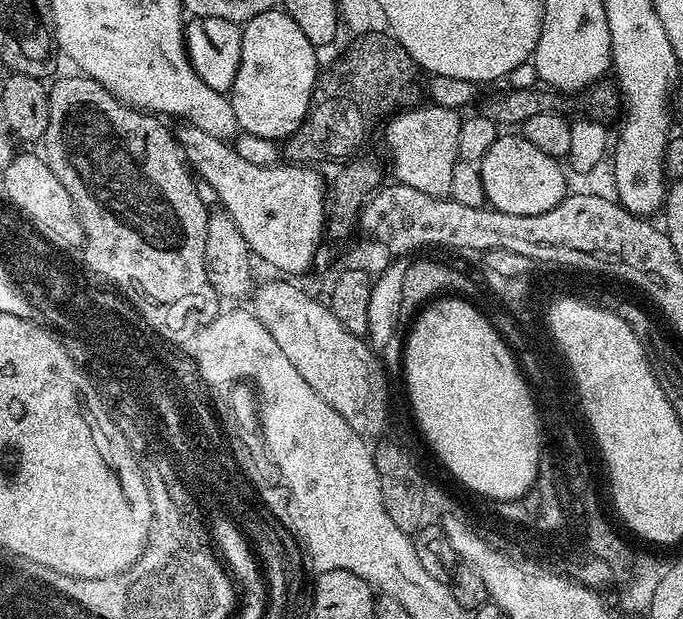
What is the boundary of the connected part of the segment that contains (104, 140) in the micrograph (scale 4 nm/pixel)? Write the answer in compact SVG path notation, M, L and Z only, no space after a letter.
M83 74L76 76L64 76L48 90L48 101L50 102L50 122L46 122L46 134L42 141L42 155L45 162L54 170L58 182L66 186L66 194L74 202L76 212L80 215L80 221L85 228L86 236L86 262L90 263L91 269L99 269L106 276L119 281L127 289L129 296L136 300L144 315L155 325L153 331L157 332L167 343L173 346L184 346L195 341L198 333L205 328L215 316L222 311L221 297L216 295L214 286L210 286L210 278L206 274L206 226L210 209L202 204L196 191L196 180L190 171L184 153L180 151L180 141L176 139L173 129L167 128L165 121L159 115L150 112L139 112L137 108L131 108L129 104L123 104L110 90L106 90L96 80Z

